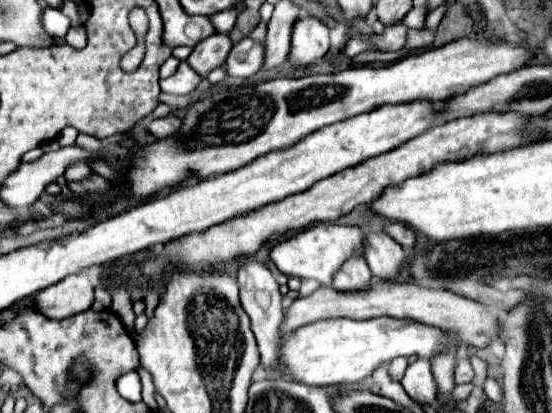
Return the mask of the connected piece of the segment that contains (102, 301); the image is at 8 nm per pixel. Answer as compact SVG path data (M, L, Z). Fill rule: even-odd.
M96 286L96 300L92 304L92 308L97 311L109 311L111 308L112 296L108 290L104 290L104 286Z

